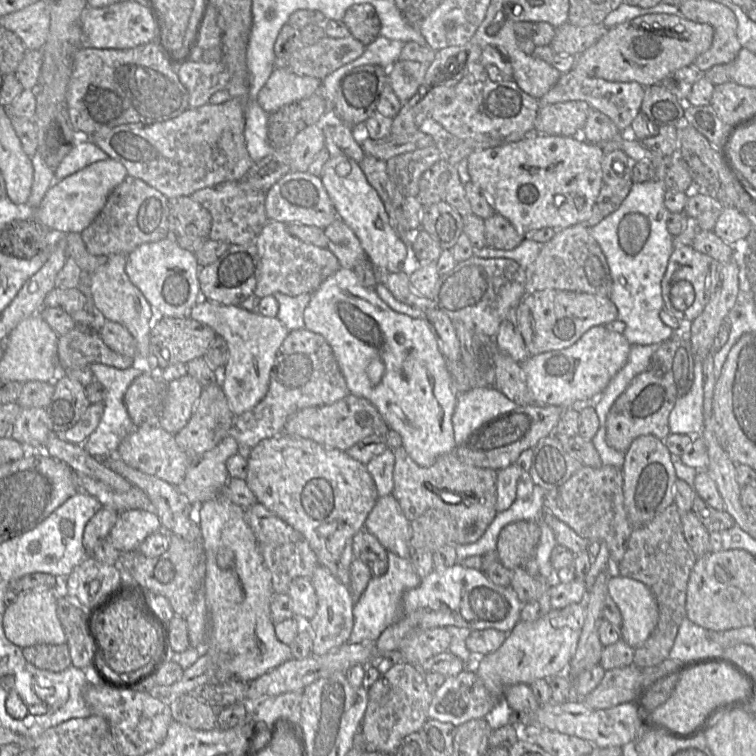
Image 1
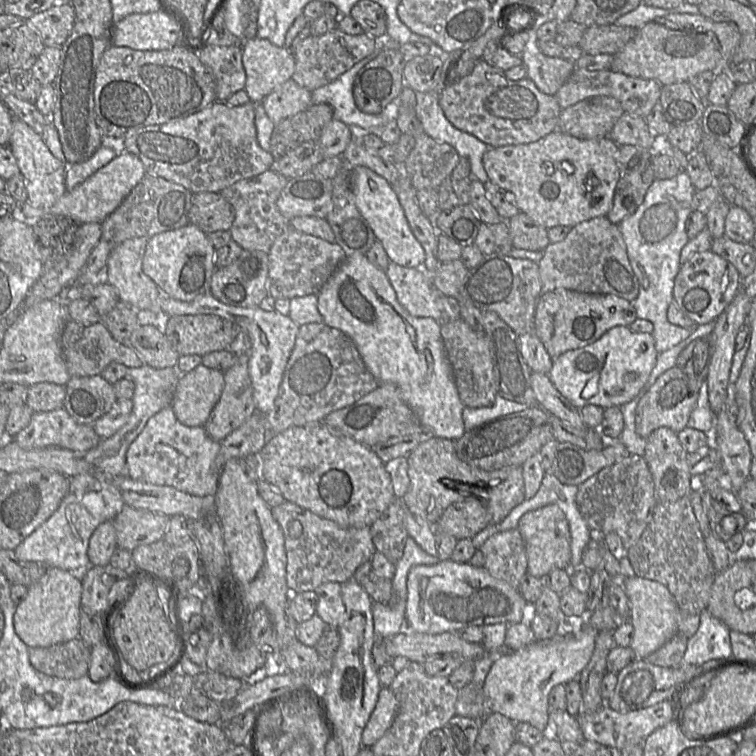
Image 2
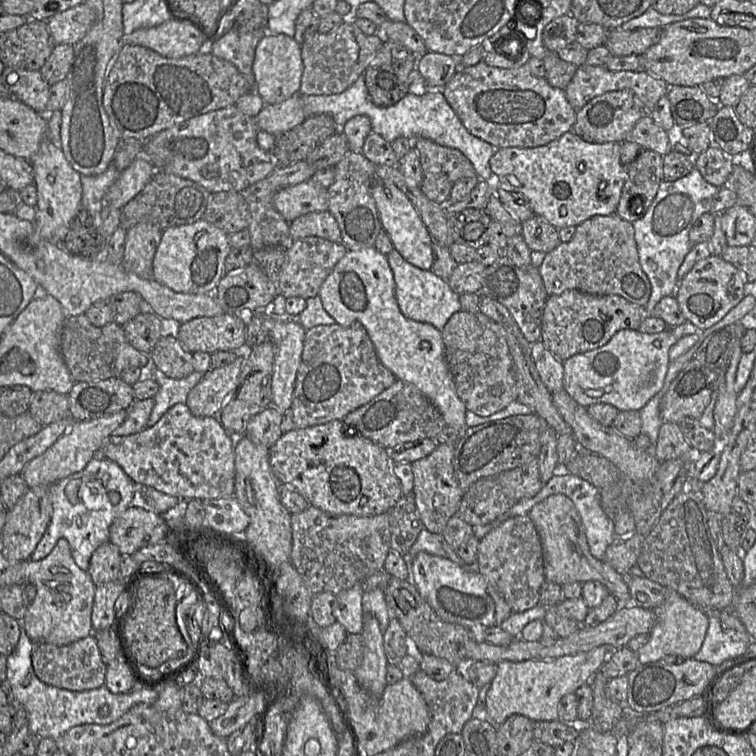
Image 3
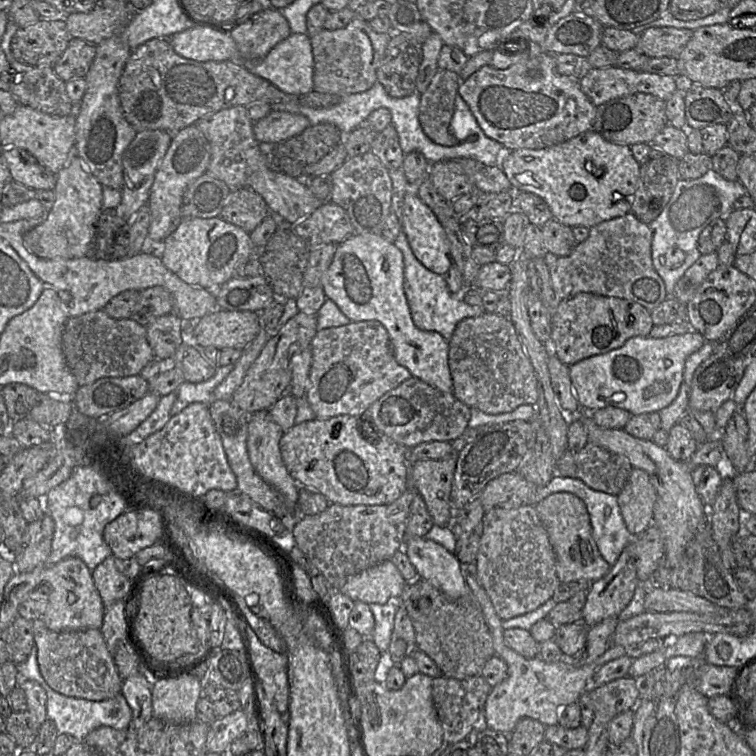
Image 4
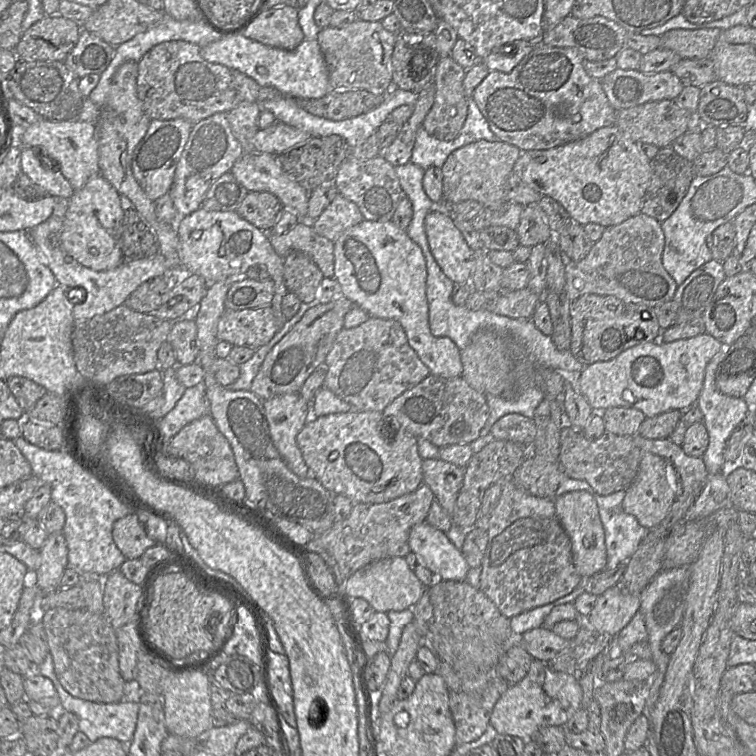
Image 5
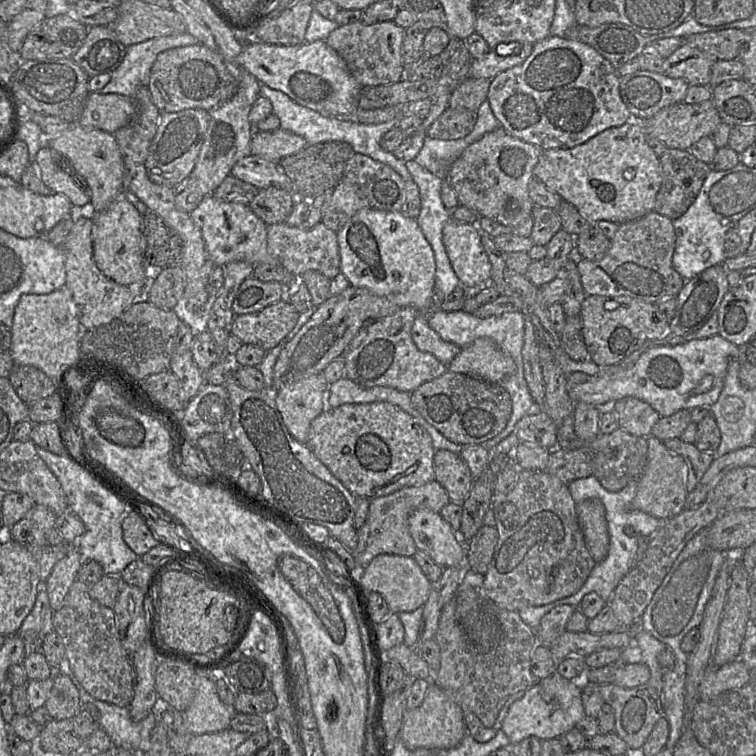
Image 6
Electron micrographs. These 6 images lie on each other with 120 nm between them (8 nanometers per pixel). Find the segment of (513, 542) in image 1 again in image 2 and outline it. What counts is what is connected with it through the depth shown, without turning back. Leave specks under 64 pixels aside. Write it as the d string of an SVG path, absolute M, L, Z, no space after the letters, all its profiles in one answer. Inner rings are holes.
M556 504L524 514L517 525L524 541L527 556L527 574L535 578L546 579L554 569L569 570L571 564L571 534L568 520Z

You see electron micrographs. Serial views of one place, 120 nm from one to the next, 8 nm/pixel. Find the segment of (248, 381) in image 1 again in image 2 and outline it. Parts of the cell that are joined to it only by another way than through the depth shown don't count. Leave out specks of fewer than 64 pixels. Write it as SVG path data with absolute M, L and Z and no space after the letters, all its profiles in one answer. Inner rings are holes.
M161 293L161 310L168 316L213 315L231 321L239 330L245 330L252 343L248 354L248 370L257 412L266 414L272 410L299 331L299 326L289 316L281 315L276 311L263 311L259 308L228 306L211 294L196 297L191 301L181 301Z

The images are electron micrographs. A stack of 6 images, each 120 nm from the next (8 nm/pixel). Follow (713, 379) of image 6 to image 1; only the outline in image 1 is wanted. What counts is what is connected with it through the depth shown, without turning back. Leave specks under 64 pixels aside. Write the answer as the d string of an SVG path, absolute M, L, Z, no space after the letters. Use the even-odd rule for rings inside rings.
M594 326L568 348L530 356L521 367L535 404L577 411L594 408L597 397L627 362L631 346L622 333L610 331L605 326Z

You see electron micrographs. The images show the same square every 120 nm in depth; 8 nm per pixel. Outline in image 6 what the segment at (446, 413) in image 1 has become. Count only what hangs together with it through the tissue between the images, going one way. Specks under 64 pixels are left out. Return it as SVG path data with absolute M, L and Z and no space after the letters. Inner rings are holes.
M367 207L358 211L337 232L337 239L341 273L348 278L351 286L366 288L376 295L387 297L400 308L416 309L419 314L411 330L414 344L448 366L461 348L444 341L428 324L435 299L436 262L434 251L417 220L401 212Z

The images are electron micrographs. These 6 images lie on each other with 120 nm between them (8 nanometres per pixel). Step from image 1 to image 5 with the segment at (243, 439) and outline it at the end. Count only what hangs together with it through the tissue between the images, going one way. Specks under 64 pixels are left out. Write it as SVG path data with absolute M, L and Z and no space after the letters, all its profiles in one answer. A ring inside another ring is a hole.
M371 317L354 328L343 328L338 333L323 364L327 368L323 387L347 402L354 411L383 411L396 397L413 388L431 374L429 368L409 345L402 325L393 319L377 317Z

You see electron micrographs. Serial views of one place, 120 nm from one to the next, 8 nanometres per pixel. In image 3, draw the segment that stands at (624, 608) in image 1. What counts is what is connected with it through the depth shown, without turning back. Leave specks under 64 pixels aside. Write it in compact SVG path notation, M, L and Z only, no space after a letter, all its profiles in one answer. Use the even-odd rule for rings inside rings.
M672 588L666 589L664 601L654 609L656 622L648 642L636 652L639 664L658 662L666 655L693 658L700 650L708 629L708 617L699 607L691 604Z

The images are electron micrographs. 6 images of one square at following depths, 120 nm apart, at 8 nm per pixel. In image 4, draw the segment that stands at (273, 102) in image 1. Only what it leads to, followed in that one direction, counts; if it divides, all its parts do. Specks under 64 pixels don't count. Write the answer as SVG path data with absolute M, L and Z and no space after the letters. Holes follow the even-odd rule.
M271 110L264 118L254 122L253 131L258 142L279 143L300 134L310 125L303 115Z

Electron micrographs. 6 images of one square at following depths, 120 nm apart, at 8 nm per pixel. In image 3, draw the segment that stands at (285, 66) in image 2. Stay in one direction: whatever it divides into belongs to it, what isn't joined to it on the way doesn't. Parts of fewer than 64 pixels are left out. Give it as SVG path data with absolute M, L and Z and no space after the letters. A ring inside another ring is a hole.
M267 33L258 43L253 63L254 90L266 105L281 103L298 94L303 74L301 45L284 34Z

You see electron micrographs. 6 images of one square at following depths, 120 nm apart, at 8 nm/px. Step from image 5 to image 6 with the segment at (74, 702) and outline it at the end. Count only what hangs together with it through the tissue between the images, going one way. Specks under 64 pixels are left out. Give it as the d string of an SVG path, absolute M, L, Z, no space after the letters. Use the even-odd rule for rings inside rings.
M80 690L81 703L94 703L100 713L100 728L110 737L114 747L124 748L136 754L150 749L151 731L158 722L158 710L139 722L131 718L128 707L100 701Z

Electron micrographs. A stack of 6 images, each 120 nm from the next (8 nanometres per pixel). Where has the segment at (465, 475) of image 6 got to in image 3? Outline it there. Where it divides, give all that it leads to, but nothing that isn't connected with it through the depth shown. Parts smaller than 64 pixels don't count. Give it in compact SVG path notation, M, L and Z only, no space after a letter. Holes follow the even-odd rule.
M438 443L428 456L411 463L414 477L413 495L424 528L441 534L447 521L456 514L465 491L460 487L453 468L455 444Z

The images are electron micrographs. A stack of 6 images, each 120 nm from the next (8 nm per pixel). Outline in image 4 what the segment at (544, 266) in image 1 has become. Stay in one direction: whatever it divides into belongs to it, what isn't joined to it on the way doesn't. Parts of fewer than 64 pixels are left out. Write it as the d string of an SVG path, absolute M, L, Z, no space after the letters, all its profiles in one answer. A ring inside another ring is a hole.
M629 212L589 228L589 235L572 252L548 265L553 290L559 301L587 292L637 302L648 311L668 298L665 284L652 262L652 231Z

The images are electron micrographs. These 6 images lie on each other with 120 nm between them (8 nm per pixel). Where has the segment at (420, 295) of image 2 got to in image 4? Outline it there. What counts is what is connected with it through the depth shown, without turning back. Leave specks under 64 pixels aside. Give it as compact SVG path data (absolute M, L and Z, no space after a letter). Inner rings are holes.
M403 230L398 234L394 244L401 250L404 256L404 291L407 297L412 320L414 324L425 331L436 331L449 341L457 324L468 317L482 315L482 306L472 306L465 303L460 295L450 292L442 275L427 269L414 255Z

